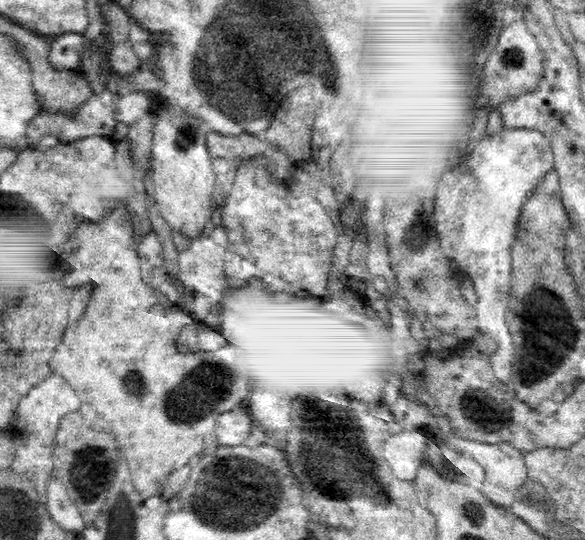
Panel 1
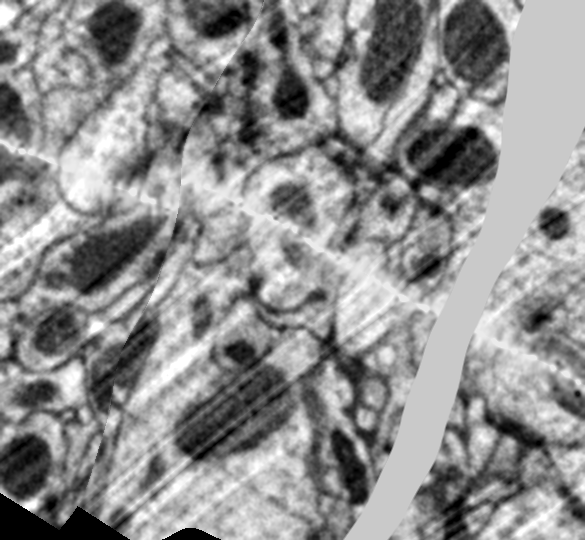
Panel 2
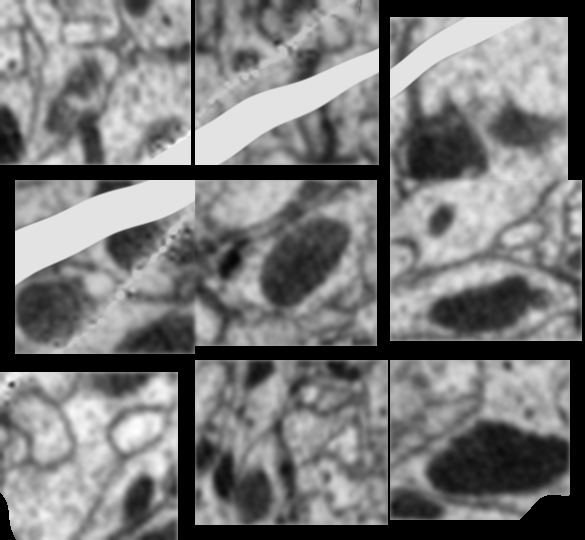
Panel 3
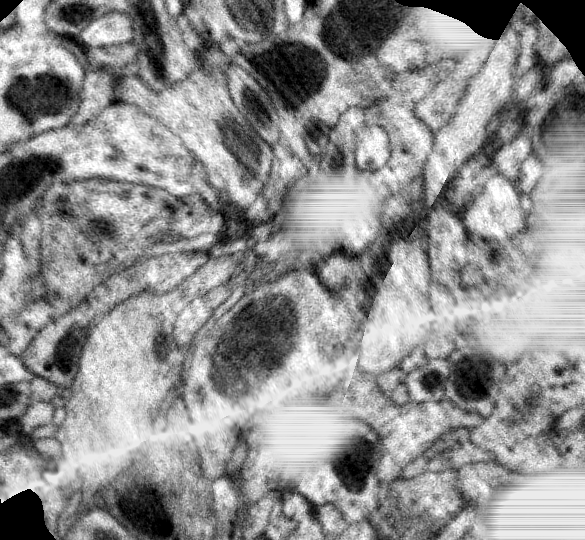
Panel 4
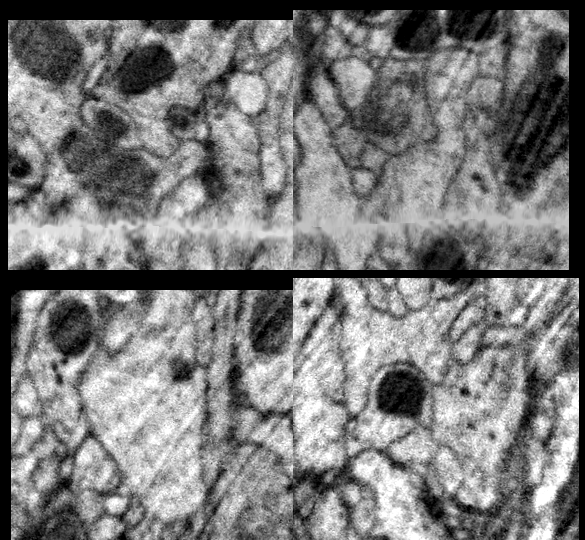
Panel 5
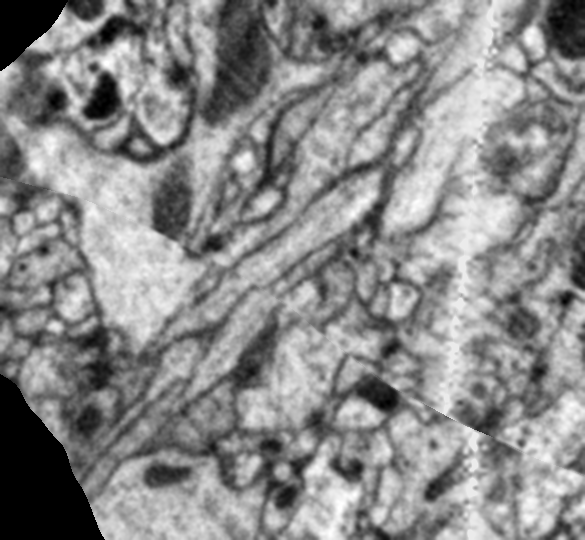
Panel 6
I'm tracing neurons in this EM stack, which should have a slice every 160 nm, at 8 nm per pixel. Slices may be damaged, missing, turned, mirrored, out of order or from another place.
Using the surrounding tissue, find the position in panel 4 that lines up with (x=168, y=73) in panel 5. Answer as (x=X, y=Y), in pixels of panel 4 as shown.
(x=323, y=92)

